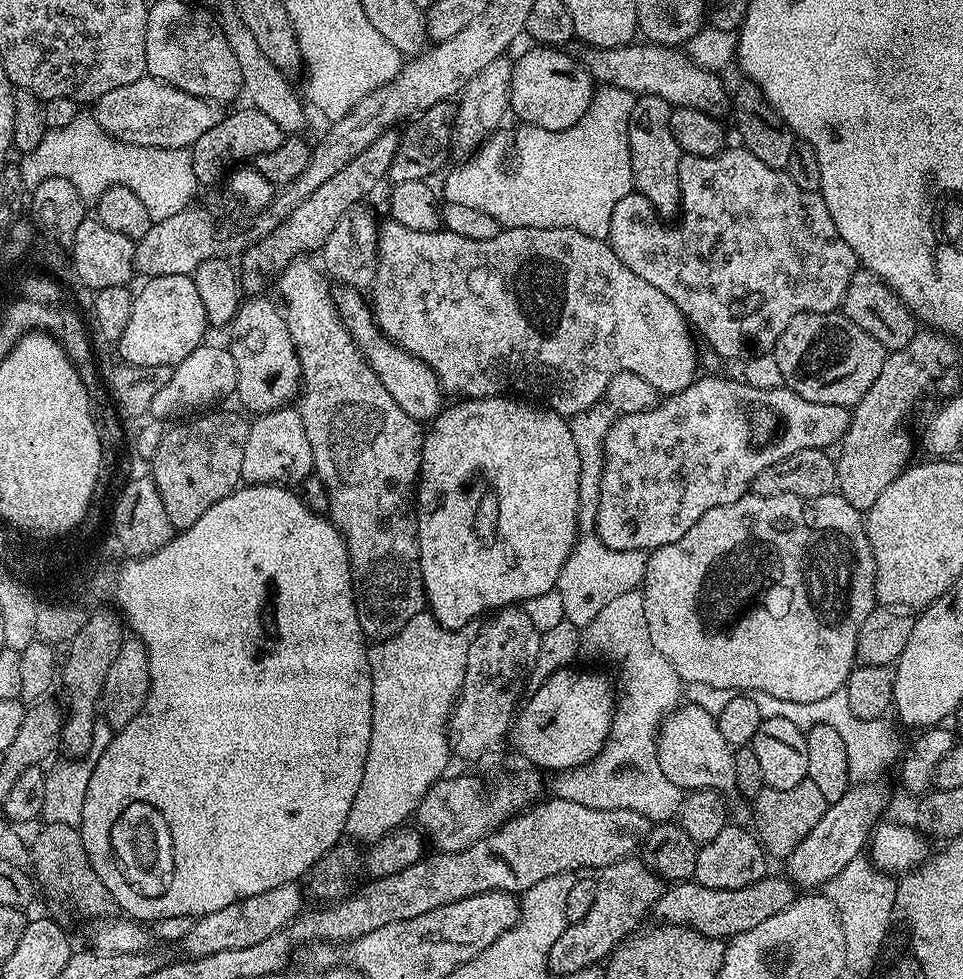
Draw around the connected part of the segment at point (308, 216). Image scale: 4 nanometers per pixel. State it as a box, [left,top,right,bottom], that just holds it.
[238,130,401,294]

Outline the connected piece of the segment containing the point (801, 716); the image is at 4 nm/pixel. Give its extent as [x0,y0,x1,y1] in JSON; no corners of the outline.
[745,687,906,783]

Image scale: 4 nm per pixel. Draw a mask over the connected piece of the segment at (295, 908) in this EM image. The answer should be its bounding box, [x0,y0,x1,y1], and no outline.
[182,883,305,960]

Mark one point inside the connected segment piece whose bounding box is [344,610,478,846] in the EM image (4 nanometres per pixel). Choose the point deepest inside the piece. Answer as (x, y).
(416, 675)

